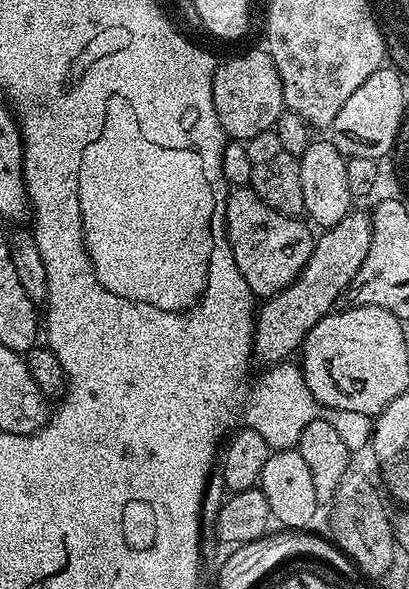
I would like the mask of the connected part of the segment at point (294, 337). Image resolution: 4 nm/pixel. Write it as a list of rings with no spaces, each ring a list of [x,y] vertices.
[[[360,209],[349,212],[339,225],[322,230],[316,236],[313,252],[302,269],[297,280],[287,289],[271,296],[260,304],[257,312],[257,326],[253,330],[253,355],[261,365],[284,363],[289,355],[298,350],[305,342],[305,335],[325,315],[330,314],[338,306],[337,298],[348,292],[355,273],[363,265],[367,257],[367,249],[371,249],[371,233],[373,220]]]

